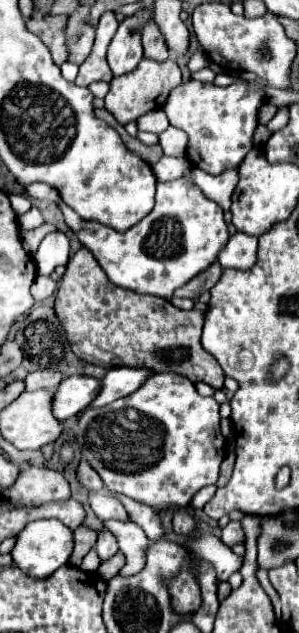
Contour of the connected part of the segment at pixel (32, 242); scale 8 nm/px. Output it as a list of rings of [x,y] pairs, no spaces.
[[[44,223],[42,227],[38,227],[38,229],[34,229],[34,231],[20,231],[20,241],[22,241],[24,251],[30,253],[30,255],[34,255],[36,249],[38,249],[38,245],[40,245],[40,241],[42,241],[48,233],[52,233],[54,229],[56,229],[54,225]]]

